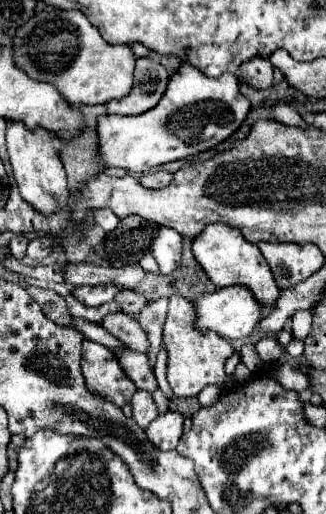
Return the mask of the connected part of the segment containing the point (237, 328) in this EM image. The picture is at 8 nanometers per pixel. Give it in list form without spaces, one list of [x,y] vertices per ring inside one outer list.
[[[243,285],[223,287],[223,289],[217,289],[213,293],[199,295],[191,303],[197,309],[197,321],[195,321],[197,329],[201,329],[201,331],[209,329],[209,331],[215,331],[217,335],[229,337],[229,339],[241,339],[241,337],[251,335],[261,319],[261,303],[255,301],[253,293]]]

